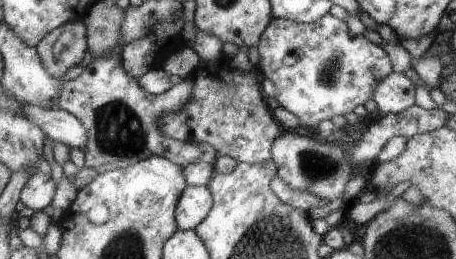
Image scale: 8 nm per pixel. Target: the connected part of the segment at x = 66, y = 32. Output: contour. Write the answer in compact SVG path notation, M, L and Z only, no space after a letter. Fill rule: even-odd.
M71 20L52 29L36 48L43 67L53 77L63 77L71 67L79 65L90 51L84 20Z

